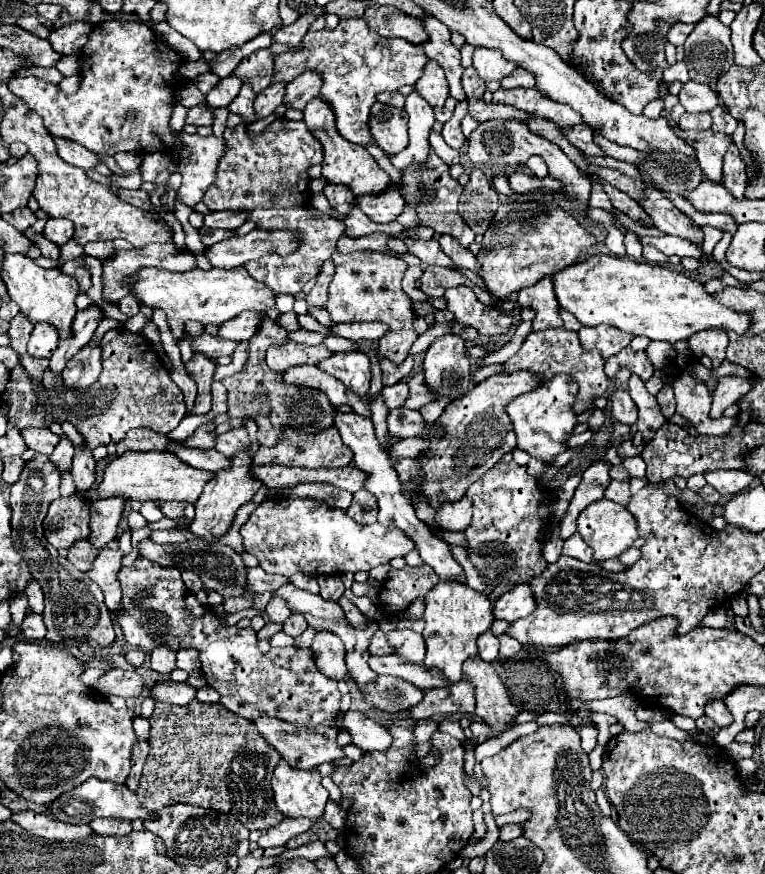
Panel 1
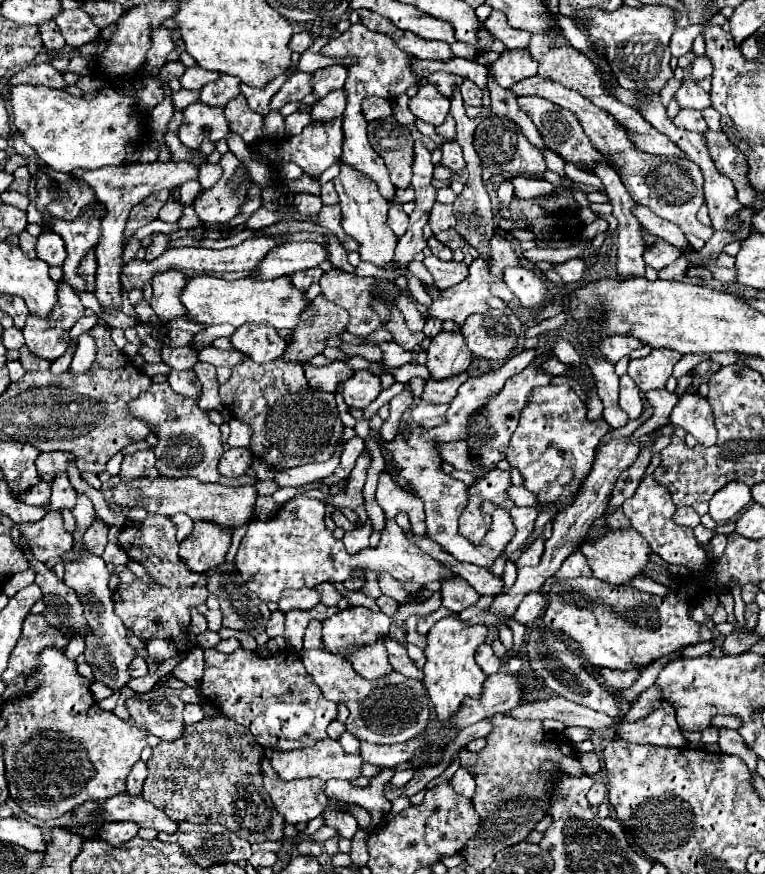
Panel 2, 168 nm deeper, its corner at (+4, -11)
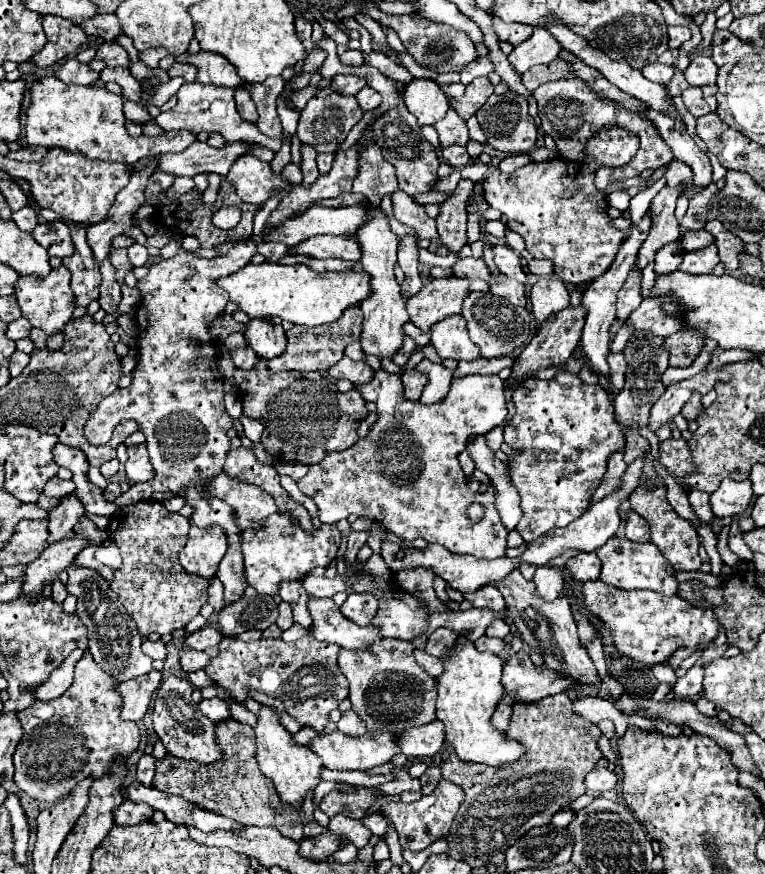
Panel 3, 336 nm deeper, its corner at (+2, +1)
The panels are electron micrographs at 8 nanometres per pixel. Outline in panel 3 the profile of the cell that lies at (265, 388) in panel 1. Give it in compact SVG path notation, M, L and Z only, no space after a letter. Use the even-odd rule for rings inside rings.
M258 358L252 370L236 368L234 384L244 406L244 416L264 424L262 444L276 460L318 464L332 452L346 450L358 442L356 422L366 418L366 402L358 402L358 414L340 416L338 390L320 372L270 372L268 362Z

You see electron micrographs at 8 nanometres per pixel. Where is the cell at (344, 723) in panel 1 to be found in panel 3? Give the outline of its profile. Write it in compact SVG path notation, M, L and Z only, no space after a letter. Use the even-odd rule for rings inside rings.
M434 720L430 724L400 732L394 742L400 748L400 752L406 756L416 756L416 758L434 756L444 744L442 722Z

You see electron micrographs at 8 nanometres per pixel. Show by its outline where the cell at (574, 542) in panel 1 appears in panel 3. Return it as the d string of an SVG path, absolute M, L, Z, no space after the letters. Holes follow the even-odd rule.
M580 552L578 556L566 562L566 570L570 570L574 580L580 580L580 582L596 580L600 576L600 560L596 552Z

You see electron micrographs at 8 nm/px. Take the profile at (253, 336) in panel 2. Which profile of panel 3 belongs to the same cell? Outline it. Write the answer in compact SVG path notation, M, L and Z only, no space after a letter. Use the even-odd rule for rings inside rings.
M250 320L244 326L244 336L248 346L266 360L280 356L286 348L284 328L280 324L272 324L270 320Z

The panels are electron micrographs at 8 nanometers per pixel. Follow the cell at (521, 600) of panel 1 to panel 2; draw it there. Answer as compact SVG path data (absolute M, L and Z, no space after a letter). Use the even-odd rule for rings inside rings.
M540 590L528 592L528 596L524 596L524 600L520 602L514 618L520 624L532 624L544 612L546 606L548 606L548 602L546 602L546 598L544 598L544 594Z

